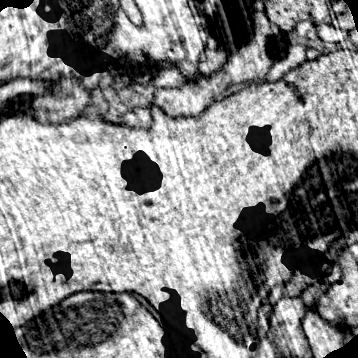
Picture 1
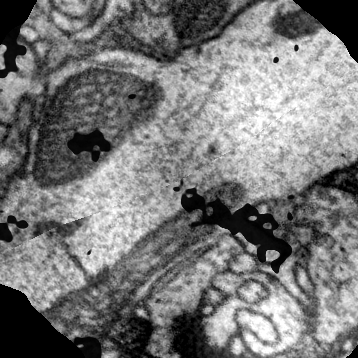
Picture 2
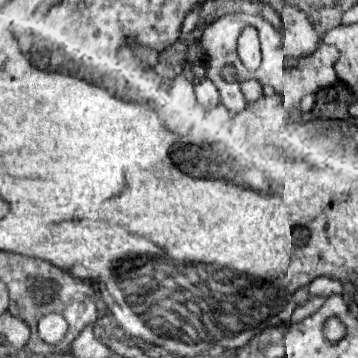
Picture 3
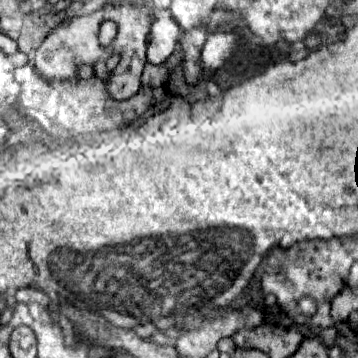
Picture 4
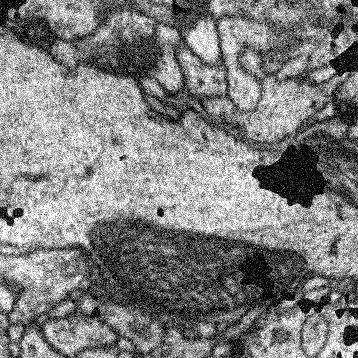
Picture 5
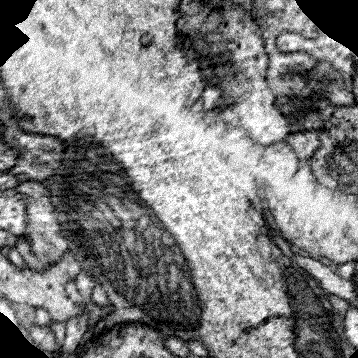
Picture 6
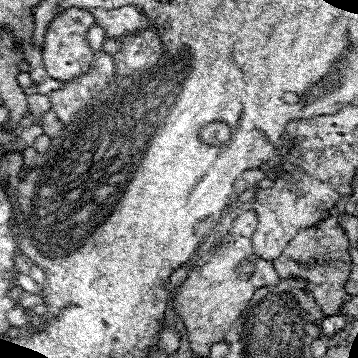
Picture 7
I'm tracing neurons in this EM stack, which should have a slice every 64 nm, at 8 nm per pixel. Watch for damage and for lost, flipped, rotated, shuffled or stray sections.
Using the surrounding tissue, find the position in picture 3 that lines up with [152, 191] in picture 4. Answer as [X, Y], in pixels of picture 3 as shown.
[208, 213]

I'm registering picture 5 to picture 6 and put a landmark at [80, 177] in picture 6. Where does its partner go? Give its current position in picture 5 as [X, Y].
[115, 253]

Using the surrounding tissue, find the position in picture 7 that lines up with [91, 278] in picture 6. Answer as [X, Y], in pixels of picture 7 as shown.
[44, 146]

